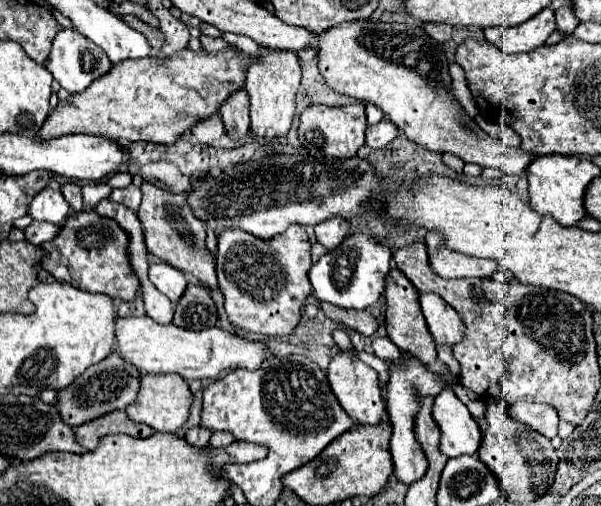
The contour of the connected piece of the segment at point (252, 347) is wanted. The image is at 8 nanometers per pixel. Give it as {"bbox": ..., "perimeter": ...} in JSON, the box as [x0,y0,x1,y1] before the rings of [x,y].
{"bbox":[114,315,272,379],"perimeter":[[[148,315],[144,317],[124,317],[116,323],[116,345],[114,351],[122,355],[122,359],[134,363],[142,373],[178,373],[184,379],[218,379],[230,369],[260,369],[262,361],[272,353],[270,349],[246,337],[236,335],[234,331],[210,327],[204,331],[188,331],[176,327],[174,323],[160,325]]]}

